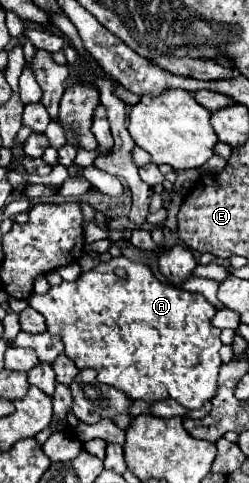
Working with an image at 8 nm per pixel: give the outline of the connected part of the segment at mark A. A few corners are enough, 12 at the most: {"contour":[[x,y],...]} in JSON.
{"contour":[[127,257],[29,305],[77,369],[201,409],[215,307]]}

